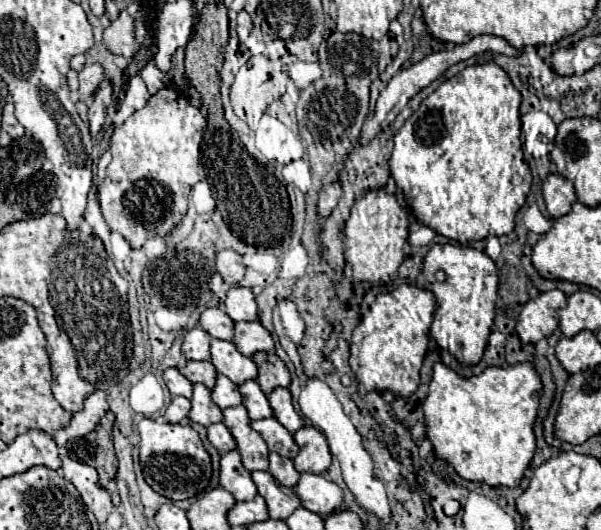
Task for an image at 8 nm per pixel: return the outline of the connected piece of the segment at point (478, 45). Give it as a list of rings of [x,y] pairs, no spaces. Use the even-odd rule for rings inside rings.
[[[482,34],[482,36],[472,38],[468,44],[460,44],[460,46],[454,46],[454,48],[442,50],[442,52],[434,52],[434,54],[422,58],[420,62],[412,64],[410,68],[398,72],[398,74],[388,82],[388,86],[380,92],[380,98],[378,98],[378,102],[376,102],[376,114],[374,114],[374,118],[368,120],[368,122],[364,124],[364,128],[362,128],[362,144],[366,144],[368,140],[372,140],[372,138],[374,138],[384,126],[388,126],[388,124],[398,116],[398,112],[406,106],[406,102],[408,102],[416,92],[420,92],[420,90],[426,88],[430,82],[434,82],[436,78],[440,78],[440,76],[442,76],[452,64],[456,64],[456,62],[460,62],[460,60],[468,60],[470,56],[480,54],[480,52],[486,52],[486,50],[500,52],[500,54],[506,54],[506,56],[520,55],[520,50],[517,50],[514,46],[510,46],[504,38],[500,38],[500,36],[492,36],[492,34]]]

